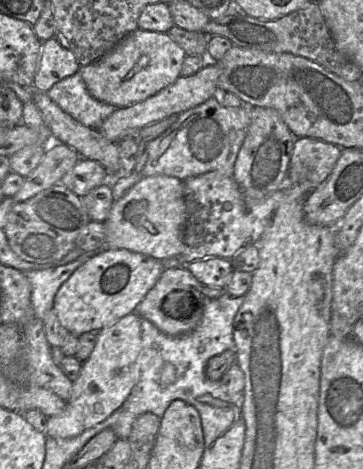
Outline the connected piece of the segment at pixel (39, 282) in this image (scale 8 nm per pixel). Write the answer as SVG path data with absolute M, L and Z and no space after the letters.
M83 254L65 265L25 273L31 286L31 305L38 318L43 320L53 309L54 298L61 285L94 255L96 254Z

